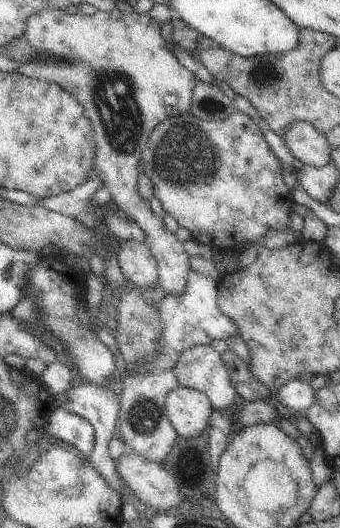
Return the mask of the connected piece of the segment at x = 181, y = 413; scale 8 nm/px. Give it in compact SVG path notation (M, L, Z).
M184 386L175 387L168 393L165 408L174 431L184 439L199 437L208 427L213 411L204 392Z

